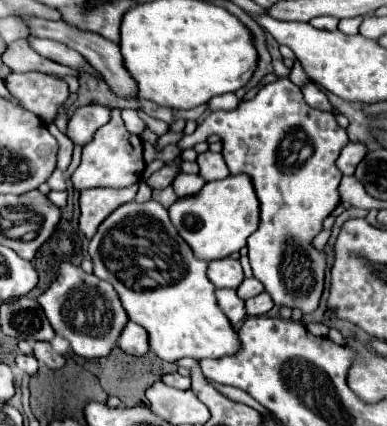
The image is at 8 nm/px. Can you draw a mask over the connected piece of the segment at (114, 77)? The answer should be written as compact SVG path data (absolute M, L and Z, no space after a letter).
M23 17L31 29L31 35L37 35L41 39L53 39L53 41L59 41L59 43L65 43L69 45L71 49L79 51L83 57L87 57L87 61L105 77L109 89L121 97L121 99L137 99L137 85L135 85L135 79L127 73L125 65L123 65L123 57L119 53L119 45L103 39L101 35L95 35L95 33L87 33L87 31L79 31L77 27L73 25L67 25L63 21L49 21L49 19L39 19L39 17Z

